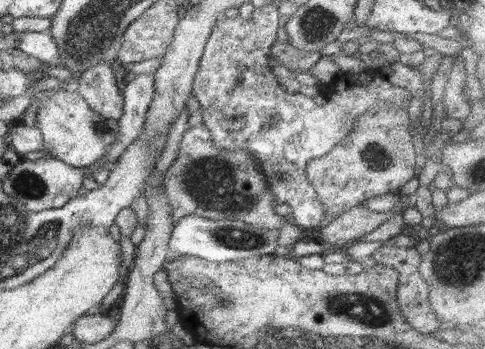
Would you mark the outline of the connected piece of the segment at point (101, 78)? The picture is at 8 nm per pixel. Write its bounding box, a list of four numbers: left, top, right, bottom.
[77,62,123,120]

